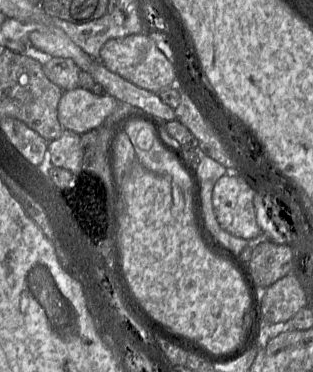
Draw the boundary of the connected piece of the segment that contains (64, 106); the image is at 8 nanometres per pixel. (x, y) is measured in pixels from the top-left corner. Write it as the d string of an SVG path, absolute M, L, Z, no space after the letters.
M77 87L63 91L58 104L58 120L63 130L81 135L100 127L116 105L117 100L109 94L96 96L90 90Z

